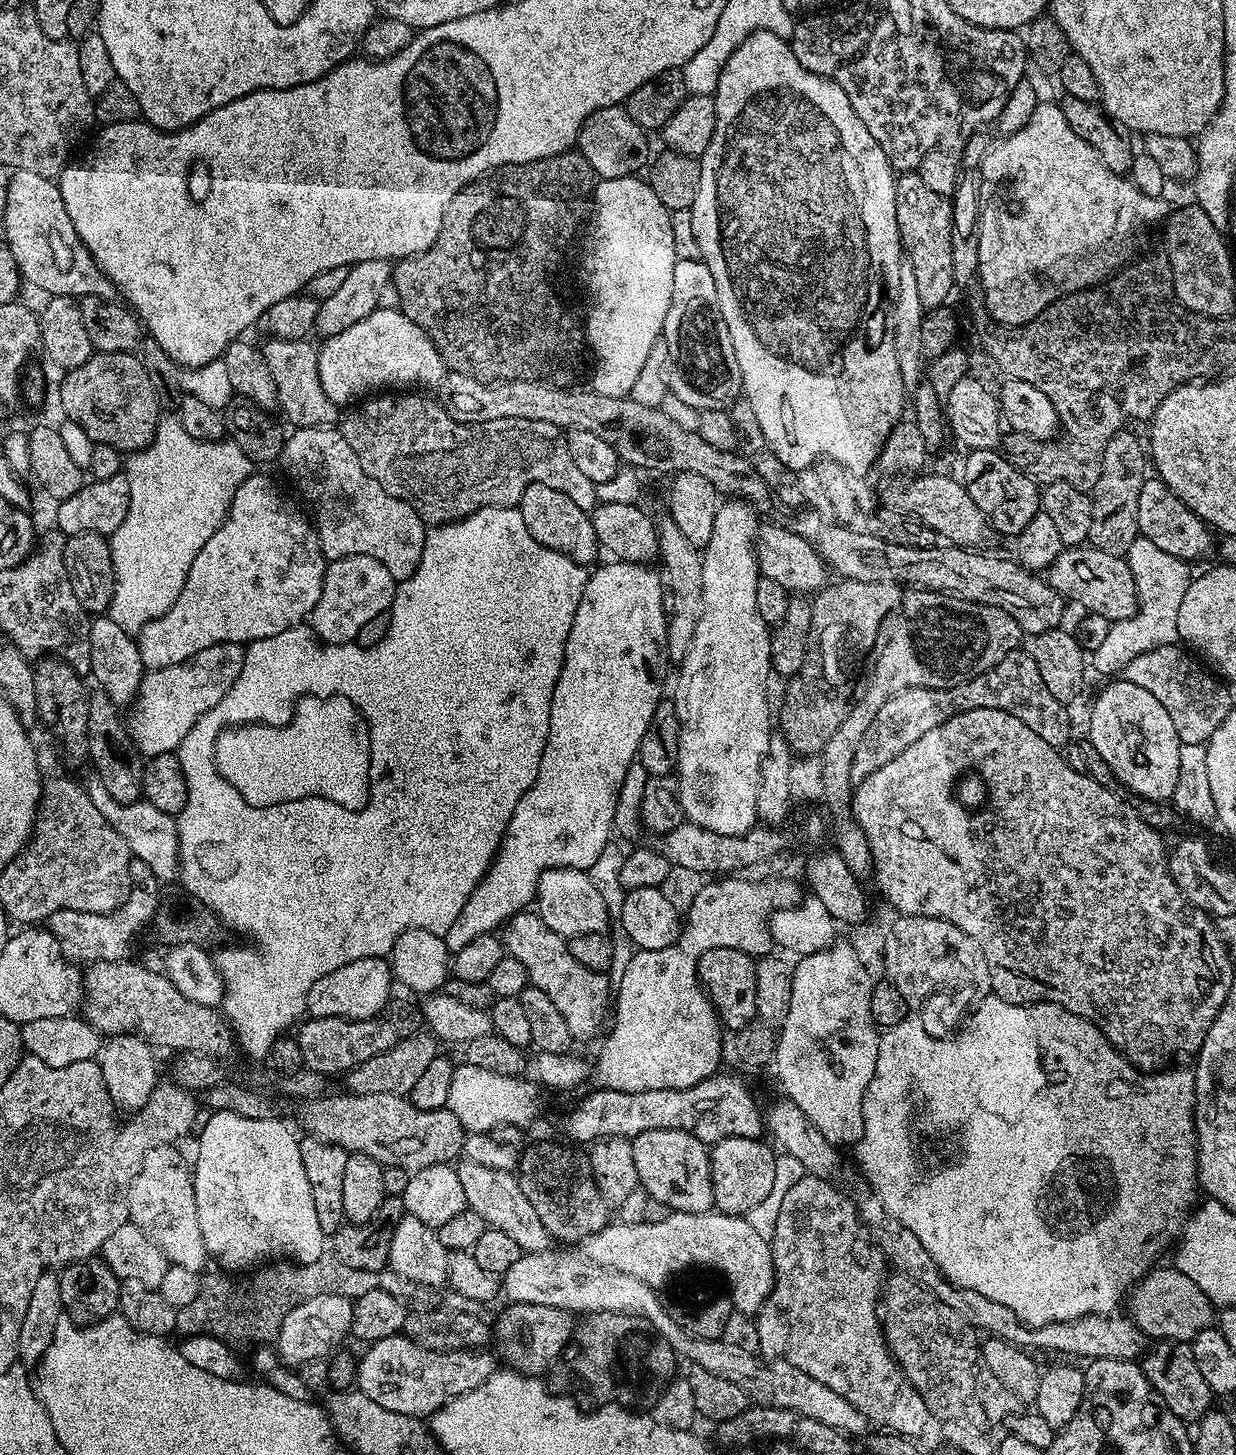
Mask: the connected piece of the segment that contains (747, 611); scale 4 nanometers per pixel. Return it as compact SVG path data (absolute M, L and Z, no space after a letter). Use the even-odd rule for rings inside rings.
M728 498L717 507L714 514L714 526L710 534L710 542L702 549L703 560L702 570L702 602L704 609L701 617L698 618L697 630L690 644L688 658L688 668L678 668L678 679L676 682L676 713L680 723L680 733L678 734L678 758L674 775L676 777L676 787L680 793L684 819L689 824L697 824L700 828L710 830L714 834L723 836L743 836L750 829L757 827L758 817L756 815L756 786L760 777L760 759L766 755L770 747L770 735L768 731L774 728L774 724L768 721L768 692L764 687L768 684L768 674L773 671L771 658L771 642L773 633L770 625L762 620L762 615L758 614L757 591L758 582L761 578L760 565L756 563L756 549L754 541L756 539L756 529L758 527L757 509L749 504L747 500L739 498Z

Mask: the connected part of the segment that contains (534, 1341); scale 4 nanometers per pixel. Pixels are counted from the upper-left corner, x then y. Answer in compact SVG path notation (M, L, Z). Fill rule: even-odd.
M513 1304L500 1312L494 1322L495 1355L505 1360L507 1367L524 1376L543 1377L564 1355L564 1350L572 1341L574 1331L573 1313L562 1310L558 1306L538 1306L537 1304Z

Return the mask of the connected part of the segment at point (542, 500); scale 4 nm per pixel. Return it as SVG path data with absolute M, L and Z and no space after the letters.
M531 483L523 491L518 505L530 536L540 545L554 549L583 564L590 563L592 550L599 547L591 515L571 501L568 494L542 483Z

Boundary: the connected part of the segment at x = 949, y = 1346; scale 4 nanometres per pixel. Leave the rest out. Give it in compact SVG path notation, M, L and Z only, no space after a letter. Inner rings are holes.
M899 1274L885 1279L878 1300L884 1341L889 1354L906 1378L922 1394L929 1413L937 1421L965 1421L983 1430L1003 1425L1008 1415L1019 1413L1022 1402L986 1366L978 1332L955 1310L940 1302L918 1282Z

